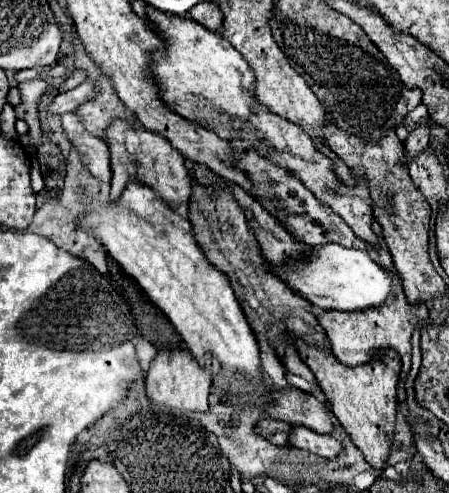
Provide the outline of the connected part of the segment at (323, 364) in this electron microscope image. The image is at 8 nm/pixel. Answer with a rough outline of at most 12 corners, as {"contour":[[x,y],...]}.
{"contour":[[298,342],[334,416],[376,470],[396,428],[398,356],[346,368]]}

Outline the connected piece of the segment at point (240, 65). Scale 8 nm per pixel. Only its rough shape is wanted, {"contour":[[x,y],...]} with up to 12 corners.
{"contour":[[150,6],[164,102],[224,140],[258,132],[256,76],[224,36]]}

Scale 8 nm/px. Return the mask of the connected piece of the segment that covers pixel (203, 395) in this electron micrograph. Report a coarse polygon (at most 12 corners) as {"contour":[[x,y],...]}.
{"contour":[[162,350],[146,376],[152,404],[206,412],[210,370]]}

